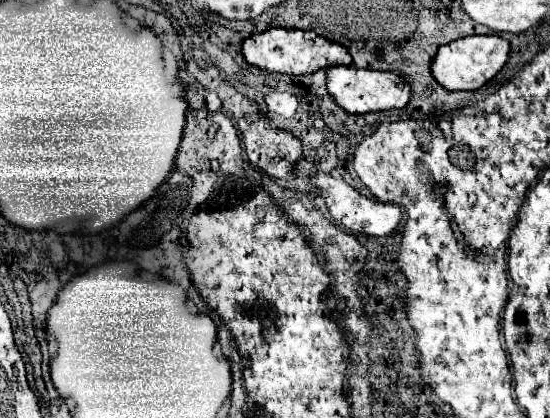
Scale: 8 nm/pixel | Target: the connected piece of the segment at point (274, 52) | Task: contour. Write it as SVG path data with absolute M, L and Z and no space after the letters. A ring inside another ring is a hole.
M269 29L265 33L255 33L243 41L243 55L247 63L259 69L267 69L271 73L285 73L285 75L307 75L319 69L327 69L331 65L353 63L349 51L343 45L335 41L327 41L317 33L301 31L301 29Z

